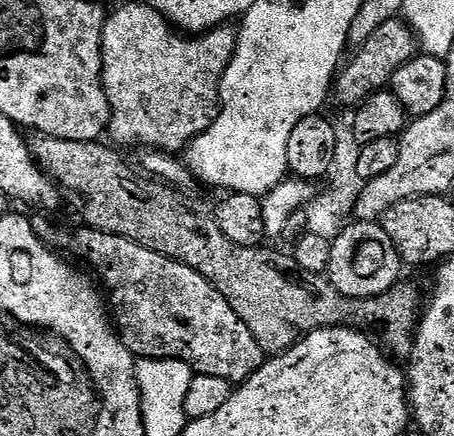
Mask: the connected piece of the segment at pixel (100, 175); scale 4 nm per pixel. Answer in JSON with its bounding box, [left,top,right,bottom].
[30,135,422,361]

